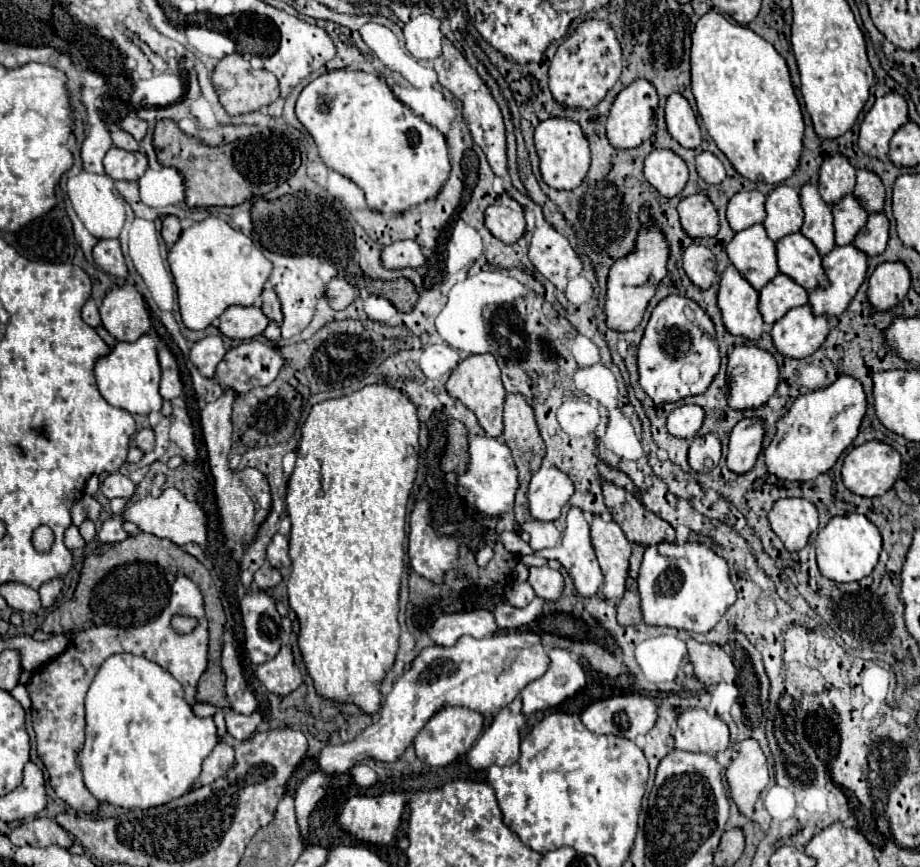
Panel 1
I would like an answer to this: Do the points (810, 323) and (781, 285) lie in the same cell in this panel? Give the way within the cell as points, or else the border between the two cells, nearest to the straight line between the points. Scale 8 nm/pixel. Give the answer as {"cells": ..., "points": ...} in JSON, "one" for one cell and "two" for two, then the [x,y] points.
{"cells":"two","points":[[769,327],[774,325],[776,320],[780,320],[782,316],[785,316],[788,310],[808,303]]}

